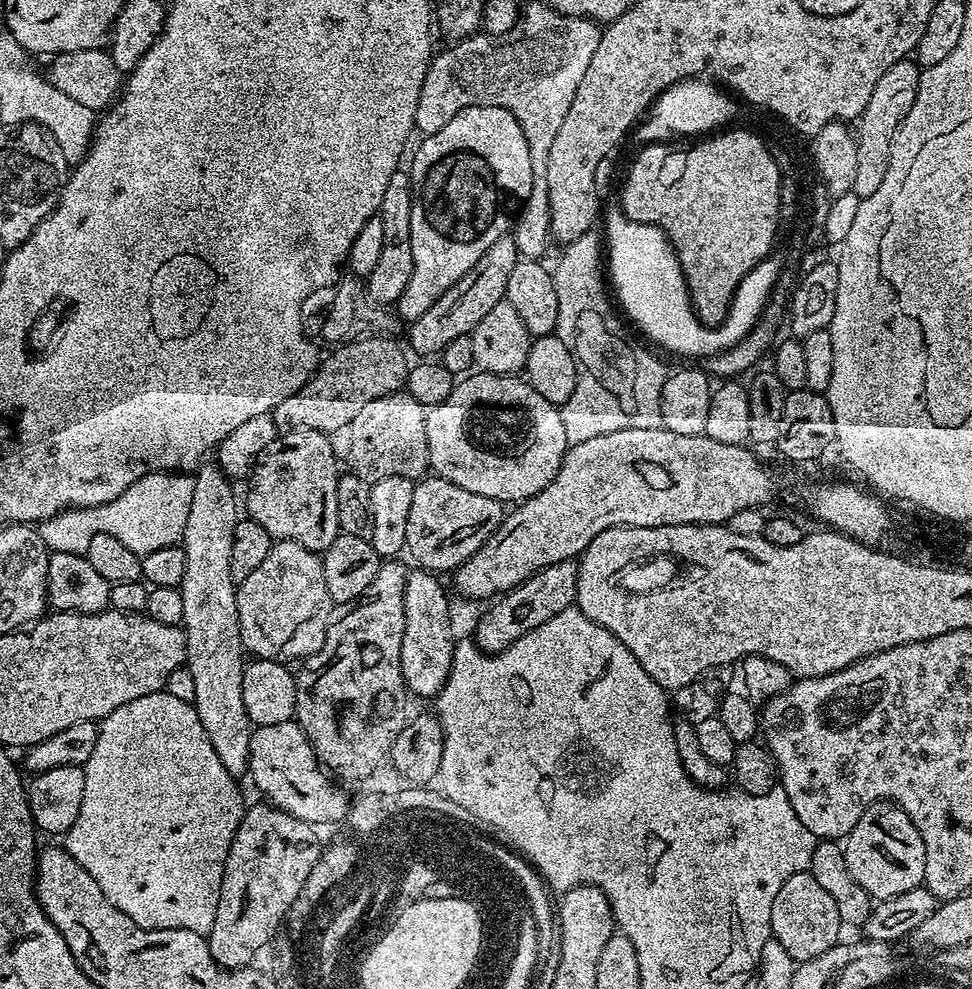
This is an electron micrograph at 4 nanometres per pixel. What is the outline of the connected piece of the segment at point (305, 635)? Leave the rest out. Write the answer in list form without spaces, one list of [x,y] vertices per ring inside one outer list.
[[[275,541],[270,554],[266,554],[266,559],[244,580],[239,581],[236,597],[240,637],[244,643],[245,653],[262,660],[300,662],[313,656],[322,646],[326,638],[328,621],[332,618],[334,602],[326,590],[326,574],[321,553],[306,550],[306,546],[298,546],[298,542]]]

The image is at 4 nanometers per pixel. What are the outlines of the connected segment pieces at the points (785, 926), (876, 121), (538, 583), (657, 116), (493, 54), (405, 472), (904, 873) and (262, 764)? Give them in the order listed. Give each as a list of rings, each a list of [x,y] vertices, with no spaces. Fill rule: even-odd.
[[[811,871],[799,872],[782,882],[782,890],[778,890],[778,898],[774,898],[774,906],[770,910],[770,926],[771,939],[781,943],[795,962],[818,958],[818,954],[826,954],[826,950],[842,940],[838,906],[834,906],[834,898],[814,882]]]
[[[915,59],[894,62],[894,66],[890,66],[890,70],[882,74],[882,78],[878,78],[878,86],[874,86],[874,94],[870,94],[870,102],[866,102],[866,110],[855,121],[858,167],[856,167],[852,191],[861,198],[874,194],[874,190],[878,190],[878,185],[882,183],[886,166],[890,166],[890,146],[894,142],[894,134],[902,118],[906,118],[910,106],[914,106],[921,71]]]
[[[575,559],[554,562],[523,580],[518,587],[493,599],[476,624],[475,644],[482,652],[501,652],[518,642],[518,638],[522,638],[530,630],[538,630],[542,622],[550,622],[550,618],[562,614],[562,610],[573,607],[578,594],[579,569],[579,563]]]
[[[704,78],[681,80],[668,87],[654,99],[645,118],[634,132],[637,145],[647,146],[671,140],[675,134],[698,134],[702,136],[725,127],[738,114],[739,103],[719,85]],[[716,128],[716,129],[714,129]]]
[[[547,2],[540,4],[524,4],[519,23],[507,36],[489,36],[481,30],[474,36],[449,43],[445,52],[437,51],[433,55],[430,66],[426,70],[426,78],[422,82],[422,90],[418,94],[418,110],[416,111],[415,131],[429,136],[438,134],[454,114],[466,110],[470,106],[502,106],[518,118],[518,126],[522,126],[522,134],[526,134],[526,142],[530,146],[530,170],[532,171],[532,193],[524,201],[514,220],[514,235],[521,257],[540,258],[550,245],[550,214],[548,213],[548,191],[546,190],[546,166],[550,158],[550,146],[562,121],[570,110],[570,102],[574,102],[574,94],[578,94],[578,86],[586,69],[590,66],[590,58],[594,58],[594,50],[598,50],[601,25],[594,20],[585,20],[582,16],[564,16],[555,12]]]
[[[404,390],[382,398],[374,398],[374,402],[362,406],[362,411],[352,419],[346,429],[348,460],[352,463],[351,471],[369,486],[382,478],[410,478],[413,482],[419,481],[430,468],[428,462],[430,446],[426,438],[427,417],[428,408],[425,404],[418,402]]]
[[[877,802],[868,805],[854,830],[843,837],[842,847],[850,878],[854,878],[854,882],[858,882],[873,901],[889,900],[923,885],[926,846],[922,846],[922,834],[914,822],[910,822],[908,815],[896,804]]]
[[[295,719],[278,722],[274,726],[253,727],[250,738],[247,775],[252,776],[263,799],[302,822],[336,823],[344,812],[344,798],[340,792],[328,788],[330,778],[316,758],[308,735]]]

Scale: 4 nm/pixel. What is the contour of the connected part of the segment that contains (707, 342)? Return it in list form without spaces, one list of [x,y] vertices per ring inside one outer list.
[[[624,183],[619,185],[609,200],[607,197],[606,212],[607,208],[606,264],[610,269],[611,283],[612,280],[616,283],[616,292],[620,295],[619,307],[628,311],[627,319],[632,319],[654,343],[672,352],[699,358],[728,348],[752,329],[786,263],[785,257],[770,254],[762,258],[762,262],[758,262],[758,266],[754,266],[754,270],[742,278],[728,317],[718,327],[708,328],[692,309],[692,300],[682,274],[684,263],[680,261],[680,248],[676,248],[676,240],[668,236],[668,228],[653,220],[639,220],[637,216],[632,216],[632,212],[628,212],[628,188]]]

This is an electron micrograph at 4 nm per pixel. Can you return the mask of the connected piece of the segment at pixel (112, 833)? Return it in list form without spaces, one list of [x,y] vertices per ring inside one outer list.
[[[163,690],[154,694],[146,694],[142,698],[134,698],[134,702],[126,702],[126,706],[118,706],[104,720],[99,721],[100,733],[98,742],[94,742],[94,754],[90,754],[88,761],[83,764],[86,778],[86,794],[82,794],[82,810],[78,810],[78,822],[70,826],[70,830],[63,837],[63,847],[73,856],[83,868],[88,871],[90,878],[102,886],[102,894],[122,910],[138,926],[143,928],[181,928],[194,930],[201,934],[210,932],[214,924],[215,910],[218,909],[219,894],[222,890],[224,863],[227,860],[231,843],[234,842],[235,832],[243,820],[246,801],[240,793],[237,777],[231,776],[222,766],[218,754],[214,754],[214,746],[210,746],[210,738],[206,738],[206,730],[202,730],[202,722],[198,718],[192,704],[182,702],[182,698],[174,698],[174,694]]]

